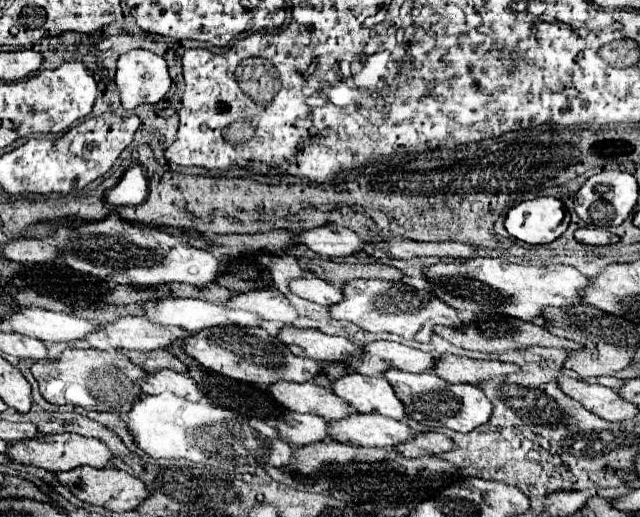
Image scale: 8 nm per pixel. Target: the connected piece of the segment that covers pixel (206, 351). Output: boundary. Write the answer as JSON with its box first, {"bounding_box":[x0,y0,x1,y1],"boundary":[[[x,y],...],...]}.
{"bounding_box":[184,326,320,386],"boundary":[[[216,326],[206,328],[184,338],[184,350],[204,368],[224,374],[228,378],[268,386],[274,380],[288,382],[310,382],[320,372],[320,364],[312,358],[294,356],[278,338],[270,336],[264,328],[242,328],[242,326]]]}

